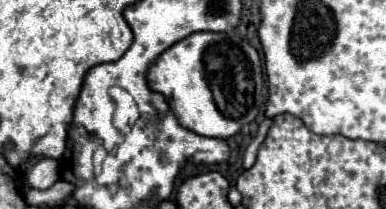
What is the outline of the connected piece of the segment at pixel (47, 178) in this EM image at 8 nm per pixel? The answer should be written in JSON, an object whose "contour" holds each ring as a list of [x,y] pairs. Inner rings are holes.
{"contour":[[[42,158],[36,166],[32,166],[26,172],[26,178],[30,186],[52,186],[60,176],[58,176],[58,162],[52,158]]]}

